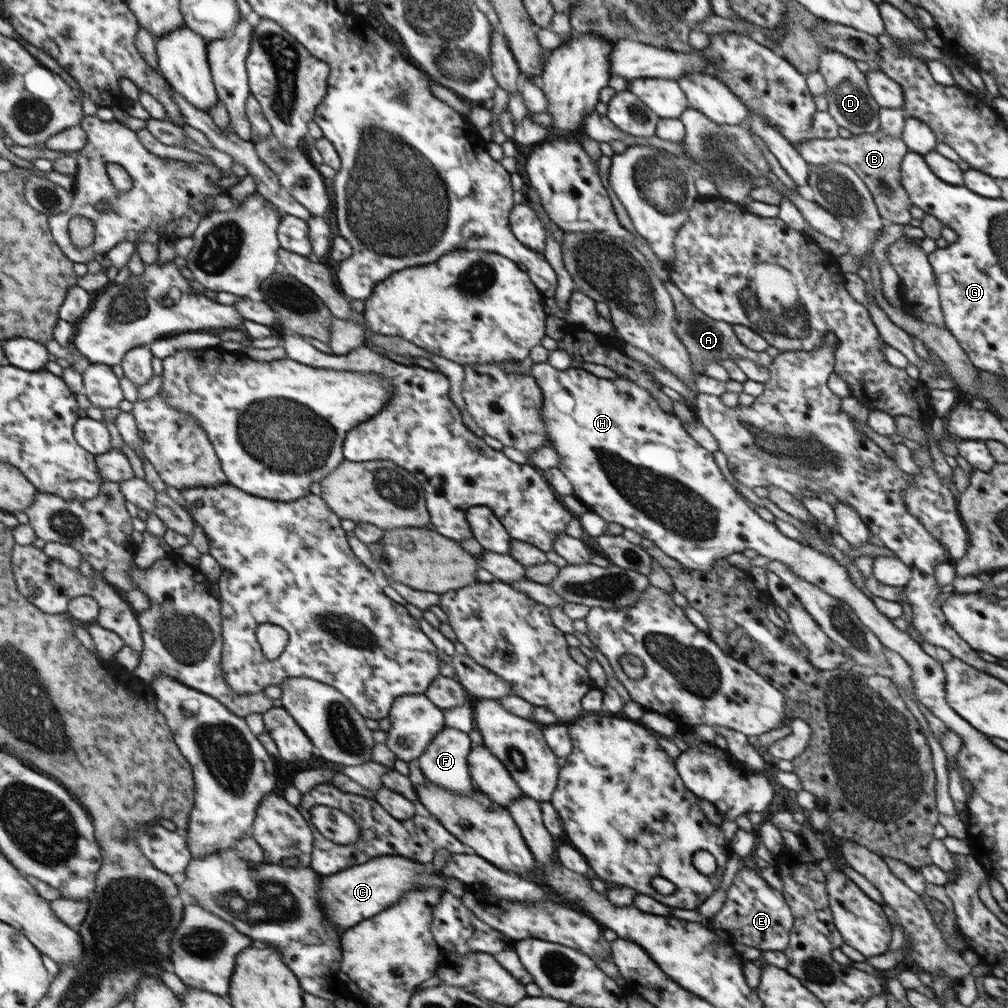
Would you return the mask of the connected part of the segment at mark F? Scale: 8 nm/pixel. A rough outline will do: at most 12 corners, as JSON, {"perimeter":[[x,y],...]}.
{"perimeter":[[444,727],[417,758],[424,777],[476,792],[467,732]]}

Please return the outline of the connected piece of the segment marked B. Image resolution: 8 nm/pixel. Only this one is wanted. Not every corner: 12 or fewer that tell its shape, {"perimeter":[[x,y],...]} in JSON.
{"perimeter":[[874,134],[810,138],[794,146],[806,163],[840,162],[869,188],[886,223],[909,224],[901,183],[909,149]]}

